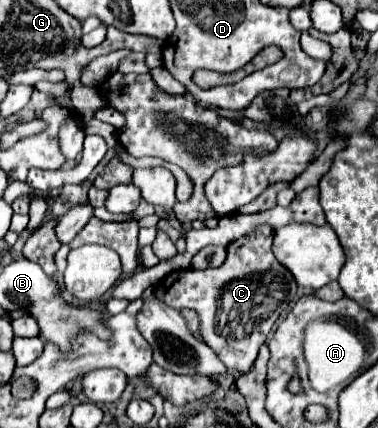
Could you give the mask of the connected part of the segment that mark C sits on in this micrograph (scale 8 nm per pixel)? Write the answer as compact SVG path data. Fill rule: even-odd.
M261 225L261 227L245 233L241 239L233 241L227 247L227 259L221 267L205 269L205 271L189 269L189 267L179 269L179 271L169 273L155 287L155 297L161 299L165 305L169 305L173 309L189 308L199 311L205 343L217 353L217 357L225 363L227 369L235 369L239 373L247 373L253 367L259 347L267 339L273 323L277 321L281 311L287 307L289 299L293 299L297 293L295 277L291 275L291 271L287 267L283 267L275 259L273 251L271 251L271 243L273 243L273 227Z

